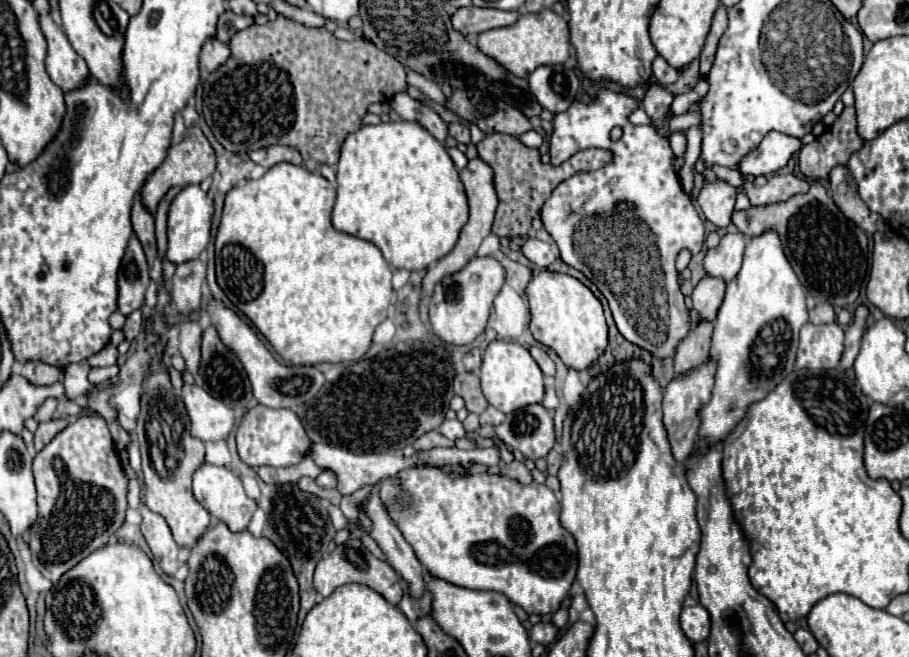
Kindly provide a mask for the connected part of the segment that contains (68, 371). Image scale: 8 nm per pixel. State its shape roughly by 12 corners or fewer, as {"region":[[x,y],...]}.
{"region":[[87,361],[65,367],[63,385],[69,399],[87,395]]}

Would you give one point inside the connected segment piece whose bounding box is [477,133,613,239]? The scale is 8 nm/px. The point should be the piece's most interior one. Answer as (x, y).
(523, 183)

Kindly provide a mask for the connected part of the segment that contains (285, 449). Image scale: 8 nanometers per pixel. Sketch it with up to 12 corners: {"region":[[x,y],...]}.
{"region":[[257,405],[237,431],[251,467],[297,465],[311,441],[289,409]]}

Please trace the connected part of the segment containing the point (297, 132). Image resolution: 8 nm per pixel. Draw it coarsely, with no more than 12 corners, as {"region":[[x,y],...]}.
{"region":[[279,15],[229,41],[203,117],[233,153],[335,165],[407,89],[367,39]]}

